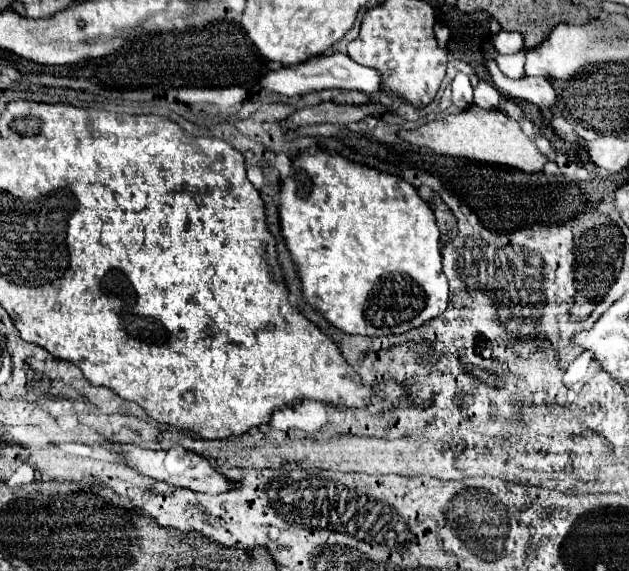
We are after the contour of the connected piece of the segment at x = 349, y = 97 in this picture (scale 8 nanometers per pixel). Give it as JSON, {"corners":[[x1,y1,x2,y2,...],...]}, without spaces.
{"corners":[[348,91,340,97,340,103,344,103,344,105,364,105,368,101,370,101,370,97,364,93,358,93,358,91]]}

